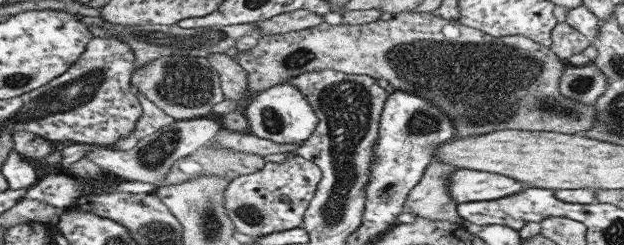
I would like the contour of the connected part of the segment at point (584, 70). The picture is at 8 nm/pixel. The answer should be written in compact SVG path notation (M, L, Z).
M593 63L586 66L569 65L559 81L560 94L580 103L594 103L607 91L607 79Z

